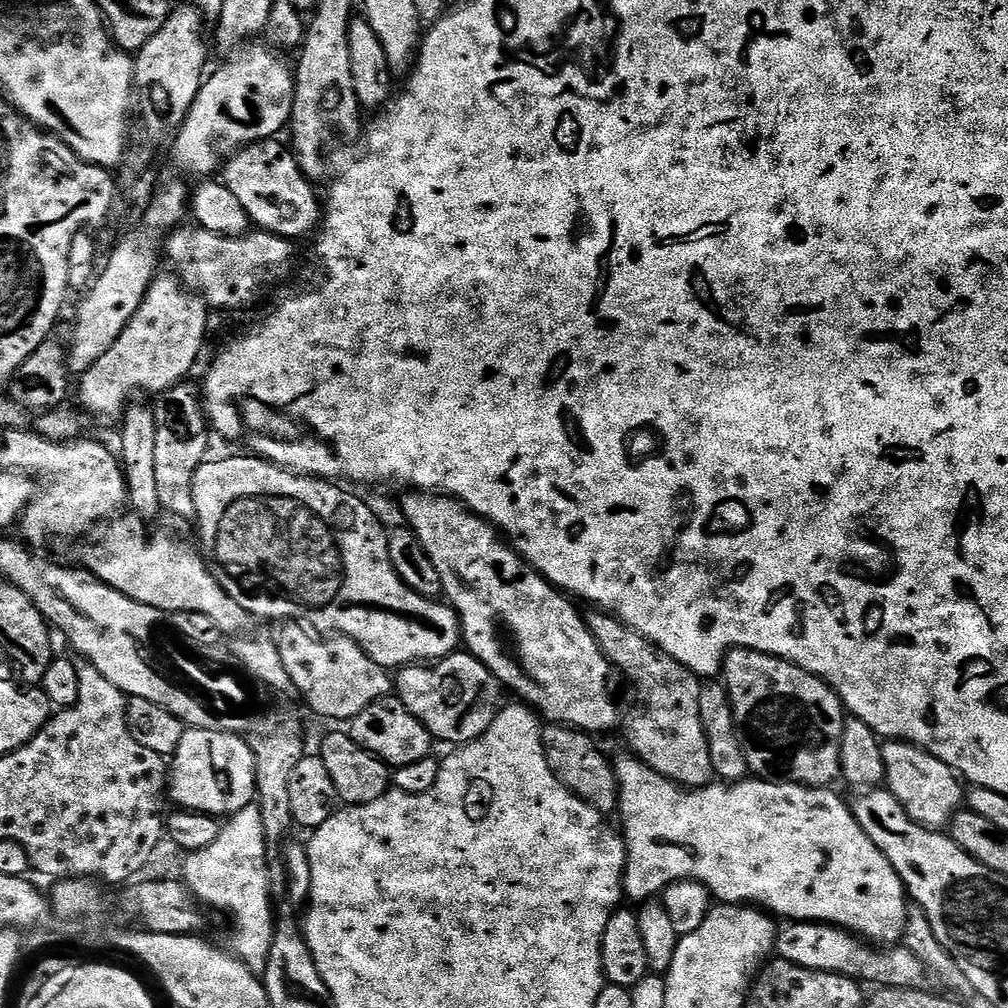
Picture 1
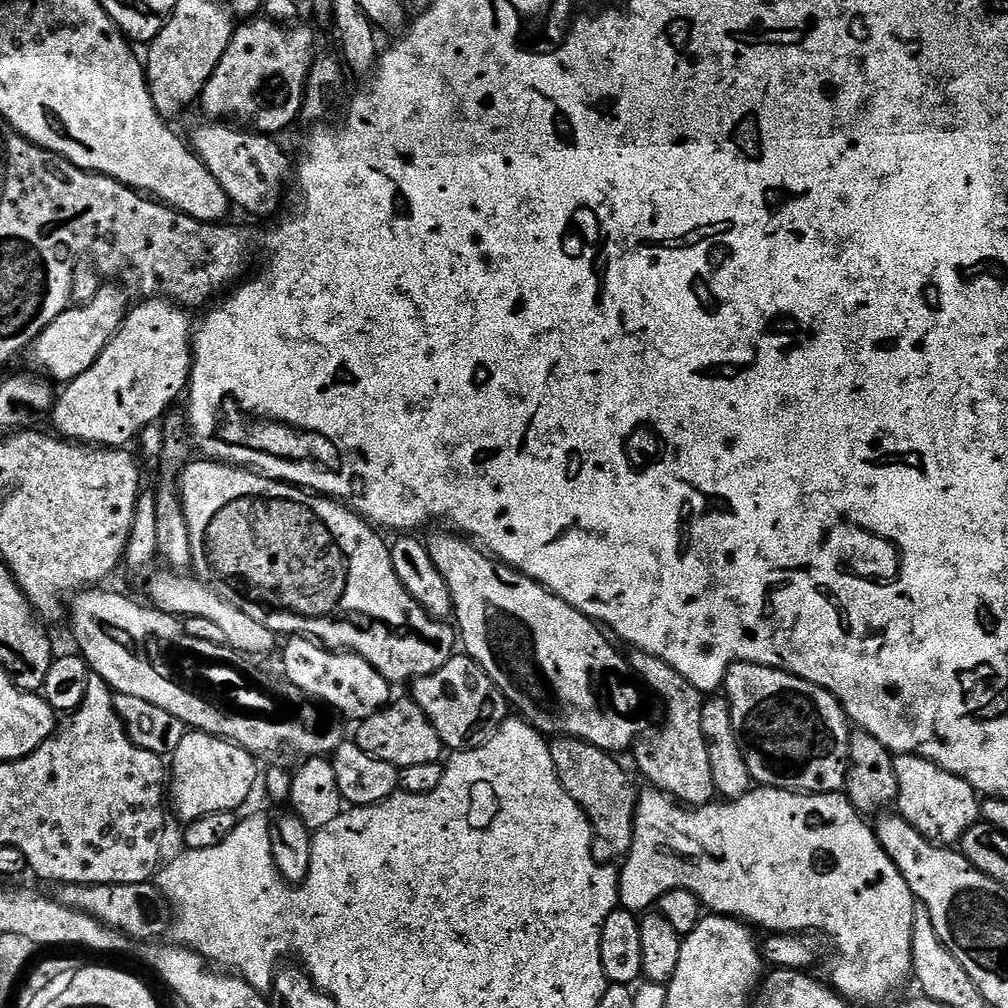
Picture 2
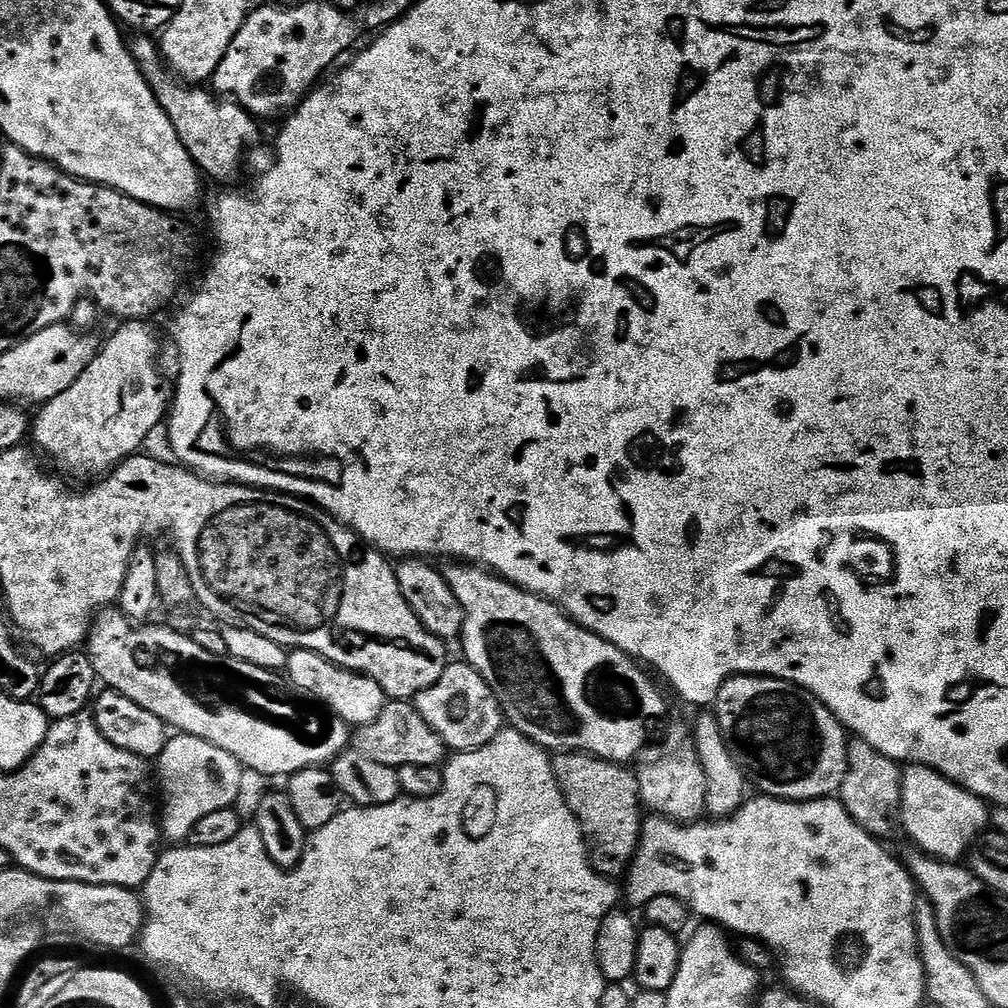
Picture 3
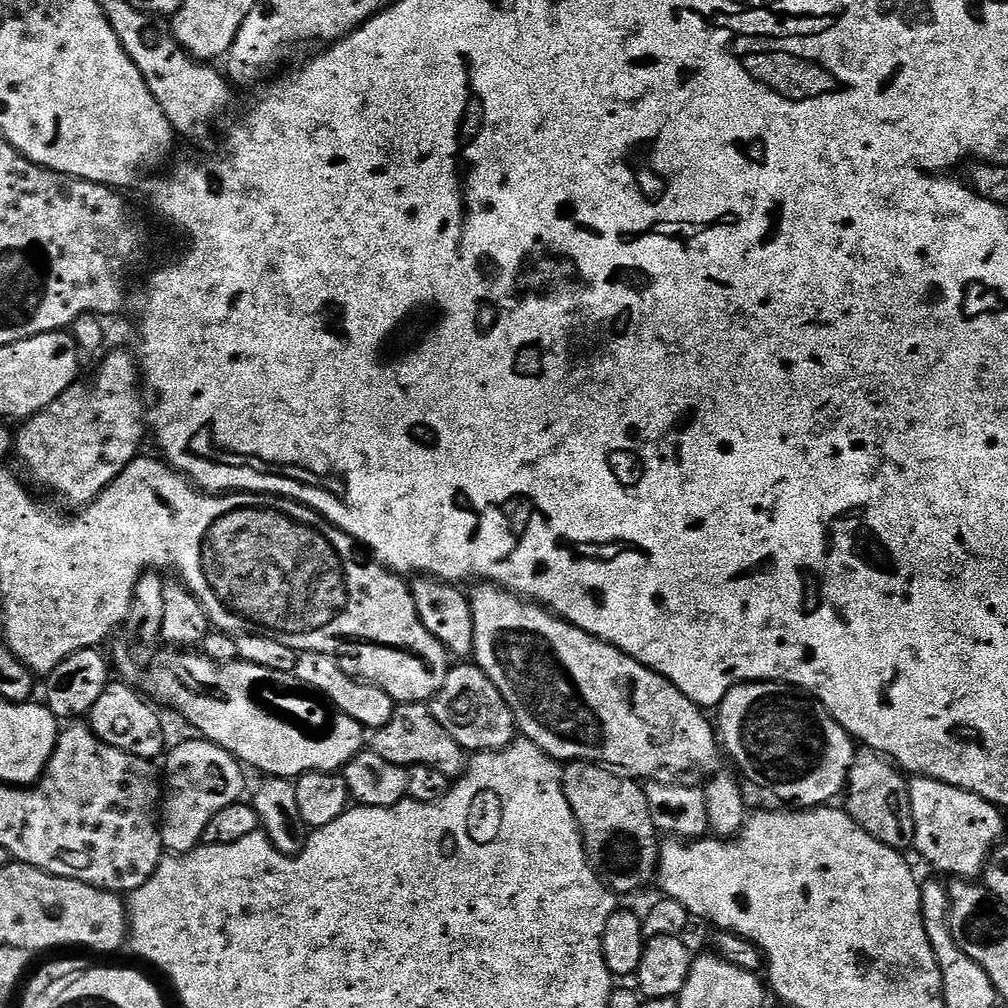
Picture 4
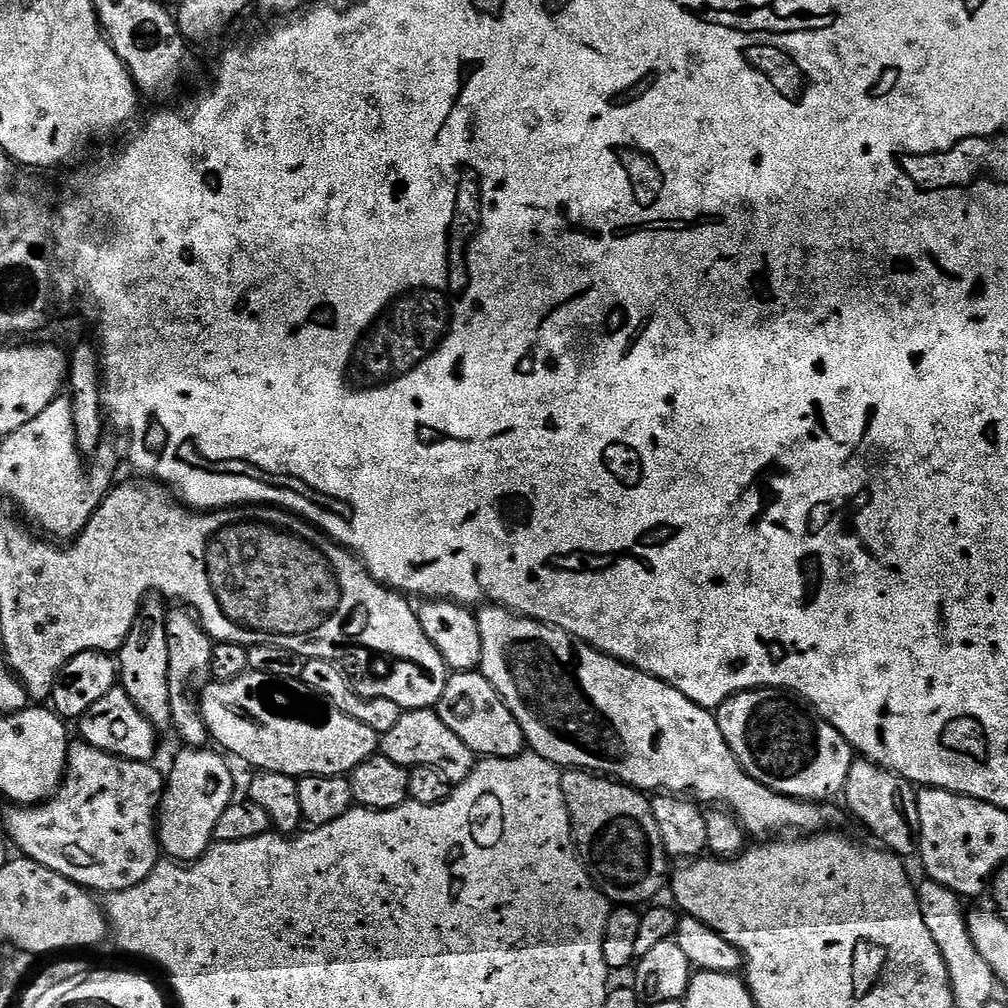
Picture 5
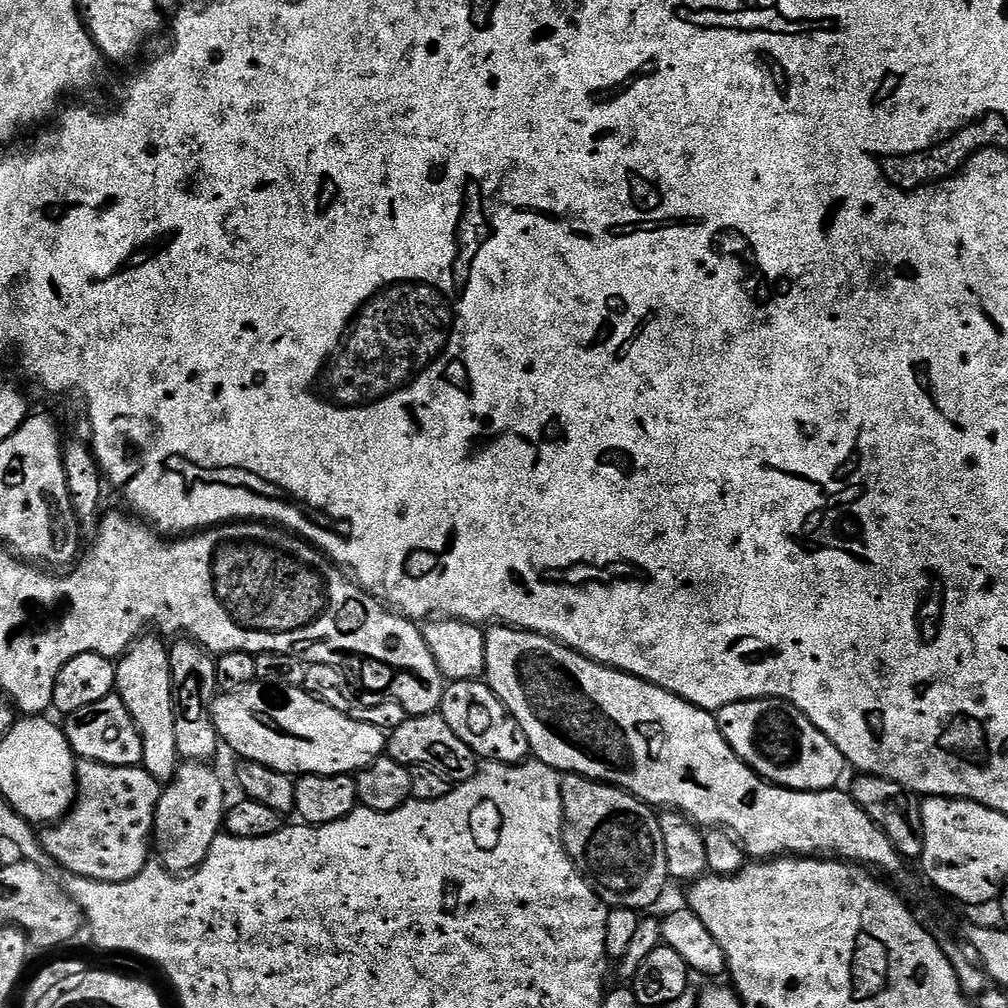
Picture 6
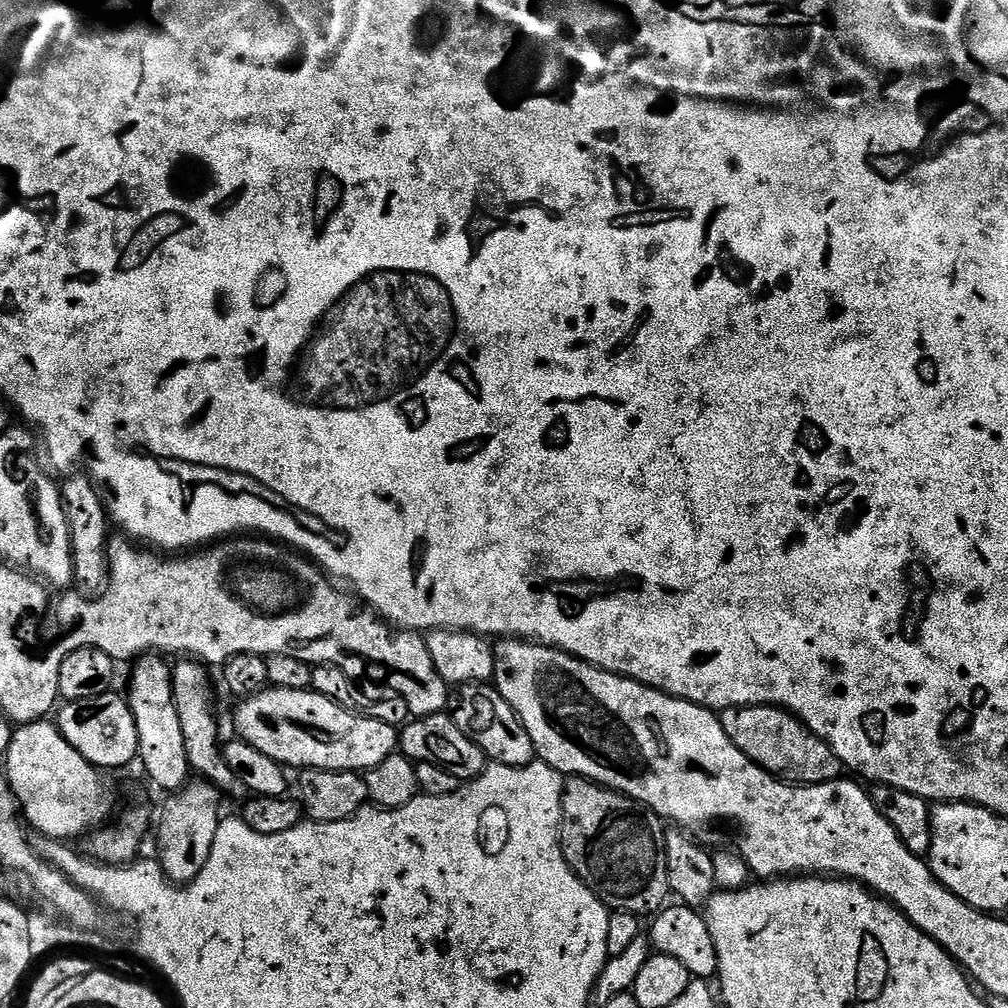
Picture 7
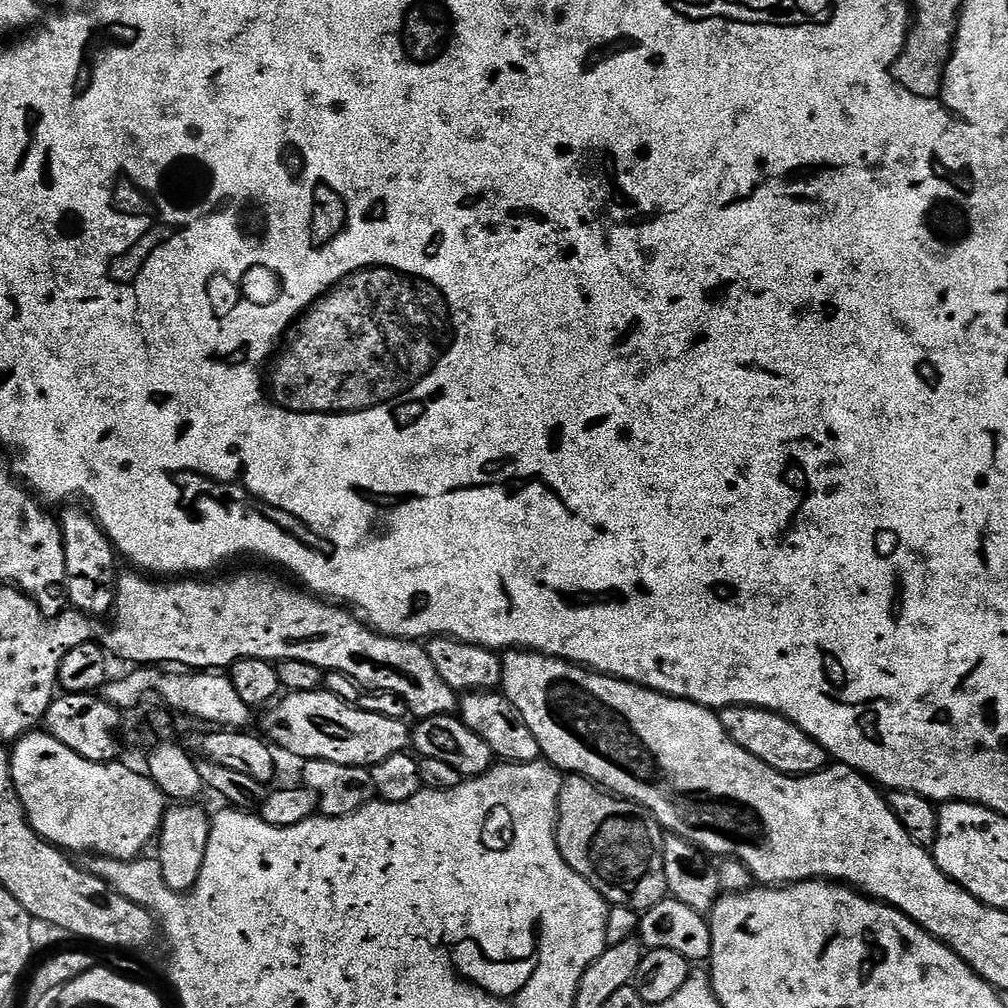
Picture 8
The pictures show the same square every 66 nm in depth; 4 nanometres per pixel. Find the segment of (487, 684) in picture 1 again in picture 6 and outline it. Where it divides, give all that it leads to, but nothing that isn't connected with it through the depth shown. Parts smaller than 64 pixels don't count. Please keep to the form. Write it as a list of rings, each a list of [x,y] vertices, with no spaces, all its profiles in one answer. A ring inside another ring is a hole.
[[[453,679],[444,689],[438,712],[446,718],[450,730],[454,730],[454,734],[458,734],[458,738],[462,738],[481,761],[522,764],[529,759],[528,739],[522,726],[518,726],[487,683],[479,679]]]

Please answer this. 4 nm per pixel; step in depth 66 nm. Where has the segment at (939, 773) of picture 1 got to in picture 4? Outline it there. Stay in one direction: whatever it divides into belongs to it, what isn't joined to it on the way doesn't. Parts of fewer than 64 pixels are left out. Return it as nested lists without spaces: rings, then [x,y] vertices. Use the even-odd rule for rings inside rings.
[[[929,776],[907,781],[914,822],[914,852],[947,878],[975,881],[984,871],[992,849],[1001,843],[1005,813],[973,792]]]

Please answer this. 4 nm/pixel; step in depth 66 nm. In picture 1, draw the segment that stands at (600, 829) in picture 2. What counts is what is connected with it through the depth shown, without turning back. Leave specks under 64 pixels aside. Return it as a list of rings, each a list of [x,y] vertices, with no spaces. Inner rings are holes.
[[[545,725],[541,729],[544,753],[551,773],[580,800],[586,801],[601,815],[615,813],[619,805],[619,788],[613,763],[607,760],[596,746],[591,735],[564,725]]]

